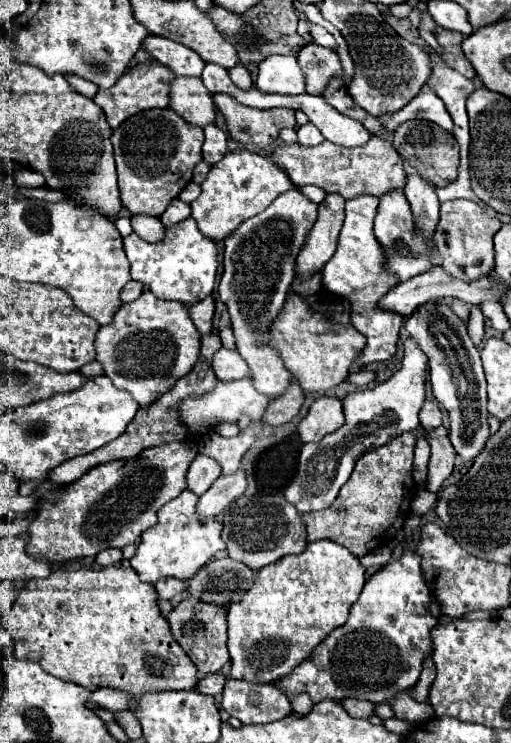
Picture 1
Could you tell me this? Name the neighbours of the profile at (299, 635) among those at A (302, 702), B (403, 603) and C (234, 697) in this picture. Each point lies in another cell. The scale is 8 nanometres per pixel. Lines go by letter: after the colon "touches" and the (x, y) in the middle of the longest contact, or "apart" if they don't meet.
A: apart
B: touches (327, 636)
C: touches (251, 682)

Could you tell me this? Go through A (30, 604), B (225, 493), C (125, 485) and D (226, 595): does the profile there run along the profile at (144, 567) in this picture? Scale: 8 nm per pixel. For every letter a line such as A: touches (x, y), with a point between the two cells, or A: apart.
A: touches (140, 577)
B: touches (197, 512)
C: touches (157, 514)
D: touches (199, 570)

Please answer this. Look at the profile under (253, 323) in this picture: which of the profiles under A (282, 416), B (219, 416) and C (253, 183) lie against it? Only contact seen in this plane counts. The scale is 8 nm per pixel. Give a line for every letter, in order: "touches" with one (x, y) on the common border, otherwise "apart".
A: touches (282, 394)
B: touches (252, 384)
C: touches (259, 212)

